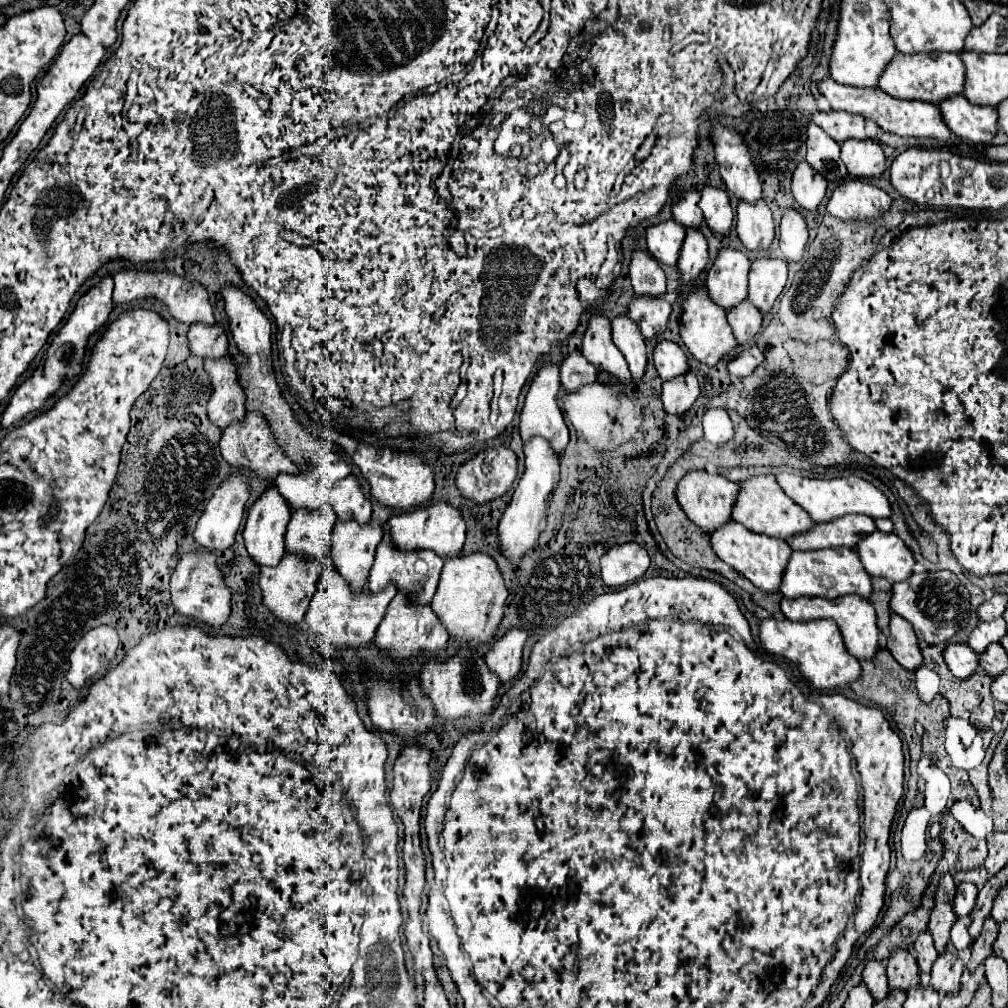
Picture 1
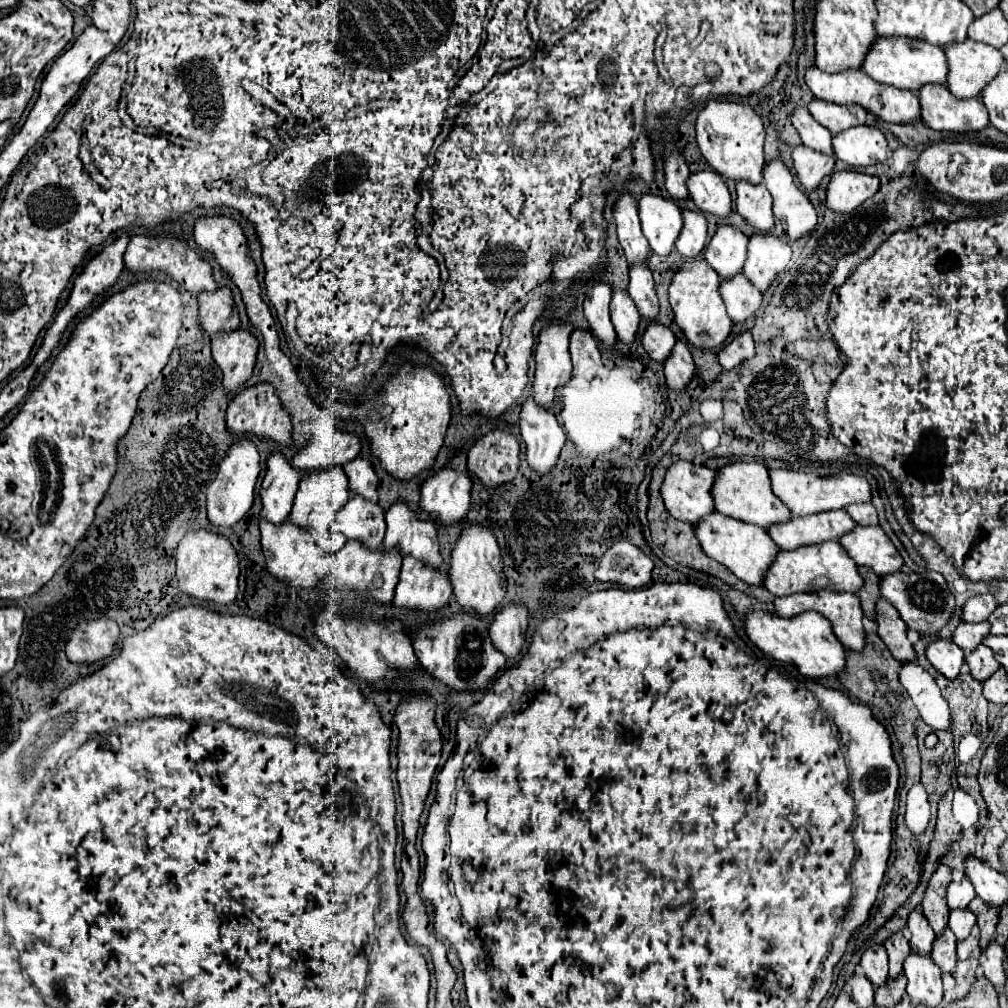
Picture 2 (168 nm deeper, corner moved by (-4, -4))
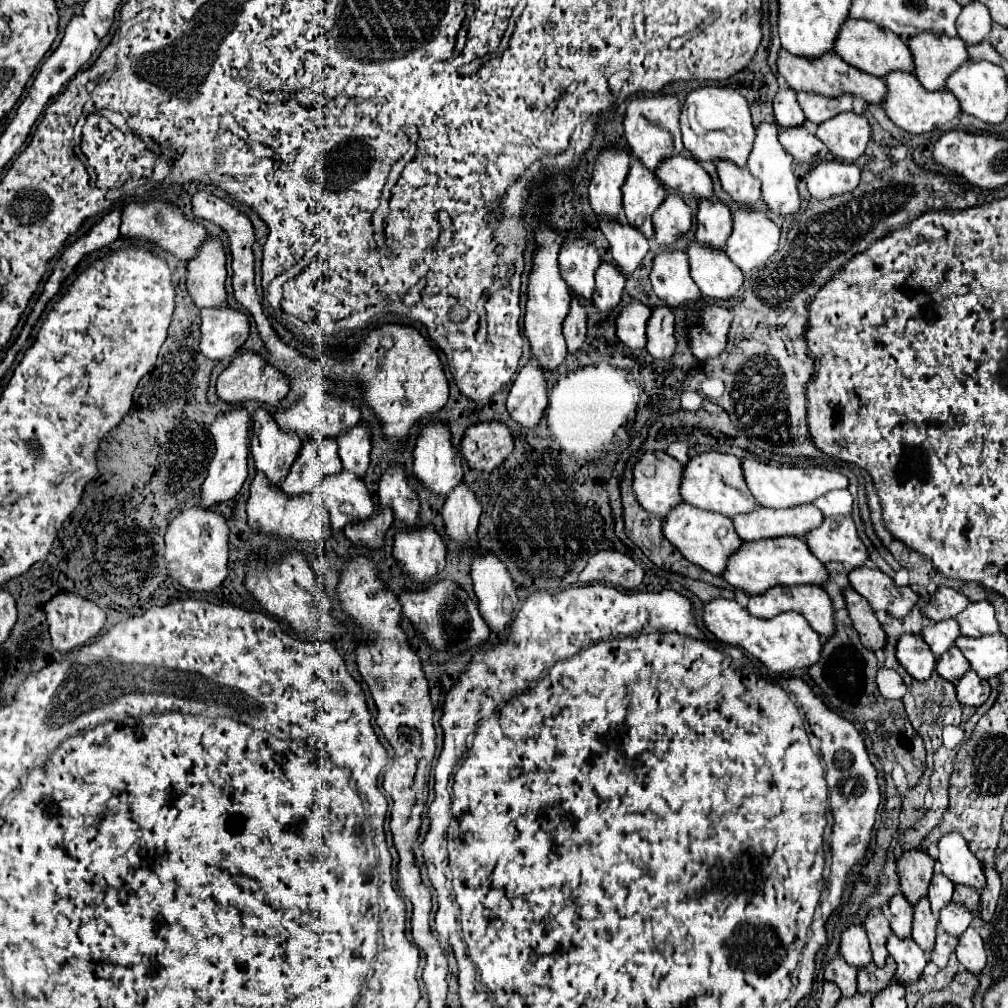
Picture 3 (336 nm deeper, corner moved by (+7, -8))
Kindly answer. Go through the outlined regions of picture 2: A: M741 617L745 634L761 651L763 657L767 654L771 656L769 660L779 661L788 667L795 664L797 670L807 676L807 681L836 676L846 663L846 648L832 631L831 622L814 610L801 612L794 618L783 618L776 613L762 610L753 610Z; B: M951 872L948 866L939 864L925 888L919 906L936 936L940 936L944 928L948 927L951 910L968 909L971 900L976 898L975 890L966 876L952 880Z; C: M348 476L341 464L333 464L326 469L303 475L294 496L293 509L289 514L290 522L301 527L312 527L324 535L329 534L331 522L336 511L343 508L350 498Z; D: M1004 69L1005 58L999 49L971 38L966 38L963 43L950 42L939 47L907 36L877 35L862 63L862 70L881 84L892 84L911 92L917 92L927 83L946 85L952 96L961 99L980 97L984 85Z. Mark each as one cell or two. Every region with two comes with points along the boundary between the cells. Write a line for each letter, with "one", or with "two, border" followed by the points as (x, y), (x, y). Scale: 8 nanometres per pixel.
A: one
B: two, border (951, 879), (944, 889), (946, 905), (950, 910)
C: one
D: two, border (942, 47), (946, 62), (946, 84)

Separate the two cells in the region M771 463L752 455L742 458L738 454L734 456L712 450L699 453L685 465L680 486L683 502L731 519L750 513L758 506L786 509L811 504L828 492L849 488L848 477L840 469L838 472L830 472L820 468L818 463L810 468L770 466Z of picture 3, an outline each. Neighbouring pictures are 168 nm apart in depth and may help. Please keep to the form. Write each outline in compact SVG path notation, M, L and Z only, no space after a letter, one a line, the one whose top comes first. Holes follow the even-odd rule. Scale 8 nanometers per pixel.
M706 451L692 457L685 465L684 476L681 480L680 494L683 502L695 508L715 512L733 518L734 516L750 513L757 509L757 500L749 492L744 479L742 457Z
M755 456L742 458L744 479L752 496L757 500L759 507L770 509L795 508L804 504L811 504L817 498L825 496L834 490L849 488L848 477L842 470L830 472L820 468L820 464L810 468L790 468L790 466L770 466L772 462Z

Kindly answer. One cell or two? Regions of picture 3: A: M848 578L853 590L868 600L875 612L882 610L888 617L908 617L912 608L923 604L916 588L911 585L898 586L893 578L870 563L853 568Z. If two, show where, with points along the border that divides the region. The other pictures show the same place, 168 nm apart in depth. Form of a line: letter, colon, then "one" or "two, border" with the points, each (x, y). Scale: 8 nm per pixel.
A: one

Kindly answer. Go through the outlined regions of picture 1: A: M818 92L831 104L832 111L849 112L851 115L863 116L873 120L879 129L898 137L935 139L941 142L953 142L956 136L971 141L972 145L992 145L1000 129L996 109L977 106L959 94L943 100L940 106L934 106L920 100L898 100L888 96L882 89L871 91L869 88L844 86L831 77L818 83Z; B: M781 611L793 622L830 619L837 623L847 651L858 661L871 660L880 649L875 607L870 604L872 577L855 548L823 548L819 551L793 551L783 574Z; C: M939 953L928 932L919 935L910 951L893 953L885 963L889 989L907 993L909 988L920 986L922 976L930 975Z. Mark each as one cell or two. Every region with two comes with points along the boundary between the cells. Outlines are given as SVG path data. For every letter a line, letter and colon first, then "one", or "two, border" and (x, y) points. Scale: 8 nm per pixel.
A: two, border (938, 106), (944, 123), (956, 135)
B: two, border (784, 597), (815, 596), (820, 598), (837, 598), (841, 595), (856, 594), (869, 599)
C: two, border (912, 949), (915, 963), (923, 975)

